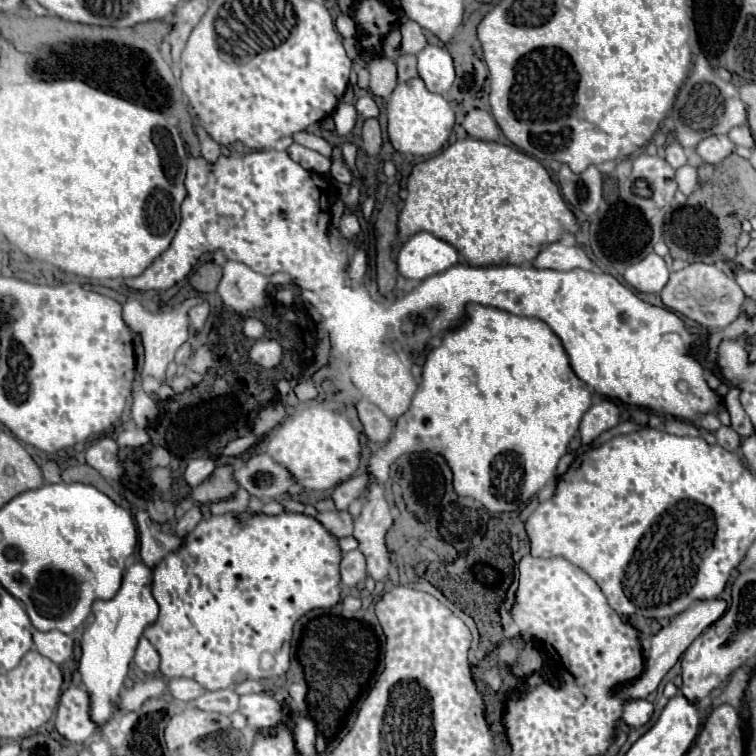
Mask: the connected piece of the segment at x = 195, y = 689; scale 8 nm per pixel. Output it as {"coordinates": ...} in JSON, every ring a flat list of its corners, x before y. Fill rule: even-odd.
{"coordinates":[[170,679,168,681,168,691,174,699,186,701,186,703,204,695,204,689,192,679]]}

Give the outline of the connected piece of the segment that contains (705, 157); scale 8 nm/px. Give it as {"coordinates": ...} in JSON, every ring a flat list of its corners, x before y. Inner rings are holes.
{"coordinates":[[710,135,696,145,696,153,706,163,720,163,732,151,734,151,734,143,728,139,728,135]]}

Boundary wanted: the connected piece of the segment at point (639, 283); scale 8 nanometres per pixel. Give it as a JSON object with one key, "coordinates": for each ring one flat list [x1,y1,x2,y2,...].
{"coordinates":[[650,253,640,263,628,267,628,271,624,273,624,279,630,287,642,293,660,293,668,283,668,267,662,257,658,257,656,253]]}

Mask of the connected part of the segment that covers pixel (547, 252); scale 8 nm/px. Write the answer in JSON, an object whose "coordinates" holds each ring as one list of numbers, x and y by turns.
{"coordinates":[[552,243,548,247,544,247,540,251,540,255,534,261,534,267,542,267,542,269,560,269,560,271,568,271,568,269,586,269,592,271,594,263,592,259,584,253,584,249,580,245,574,247,566,247,562,243]]}

